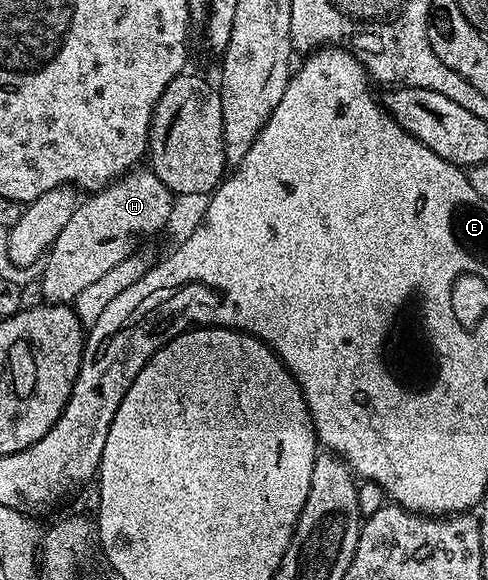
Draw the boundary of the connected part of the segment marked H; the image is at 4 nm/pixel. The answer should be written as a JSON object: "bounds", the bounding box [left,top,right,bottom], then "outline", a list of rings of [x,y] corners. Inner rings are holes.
{"bounds":[39,170,175,304],"outline":[[[141,170],[125,172],[120,179],[114,179],[78,202],[74,215],[44,257],[45,268],[39,271],[41,291],[48,302],[72,304],[87,285],[99,281],[103,273],[115,269],[119,261],[134,254],[137,239],[153,235],[168,225],[175,196],[154,171]]]}

